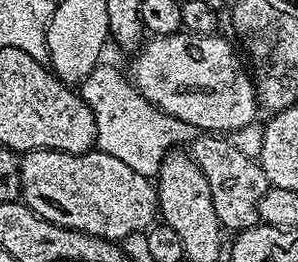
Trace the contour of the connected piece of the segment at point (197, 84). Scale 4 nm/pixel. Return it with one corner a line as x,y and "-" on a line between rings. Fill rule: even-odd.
180,31
171,37
151,37
132,56
136,57
131,61
130,82
145,100
158,106
168,118
199,129
195,131
230,135
252,124
257,110
255,87
236,46
219,36

